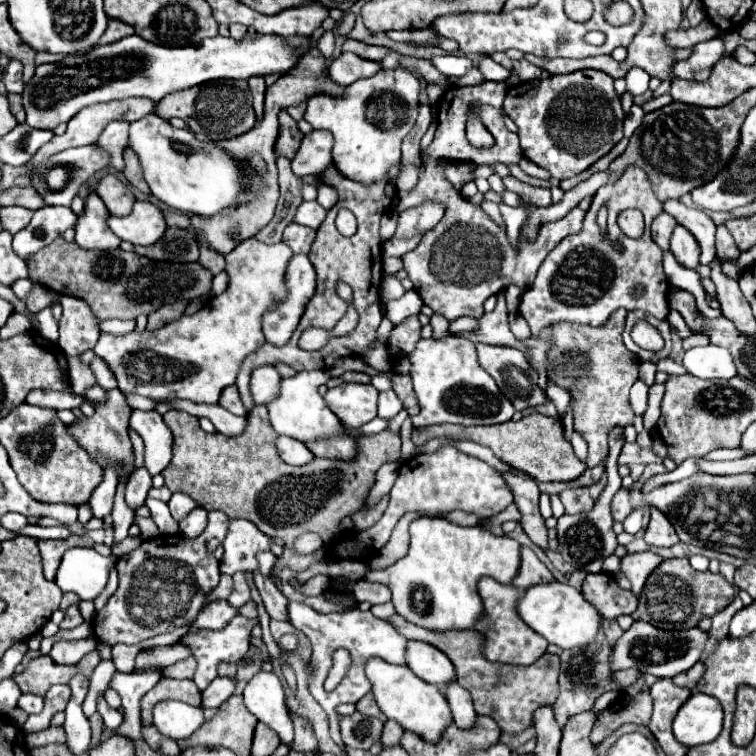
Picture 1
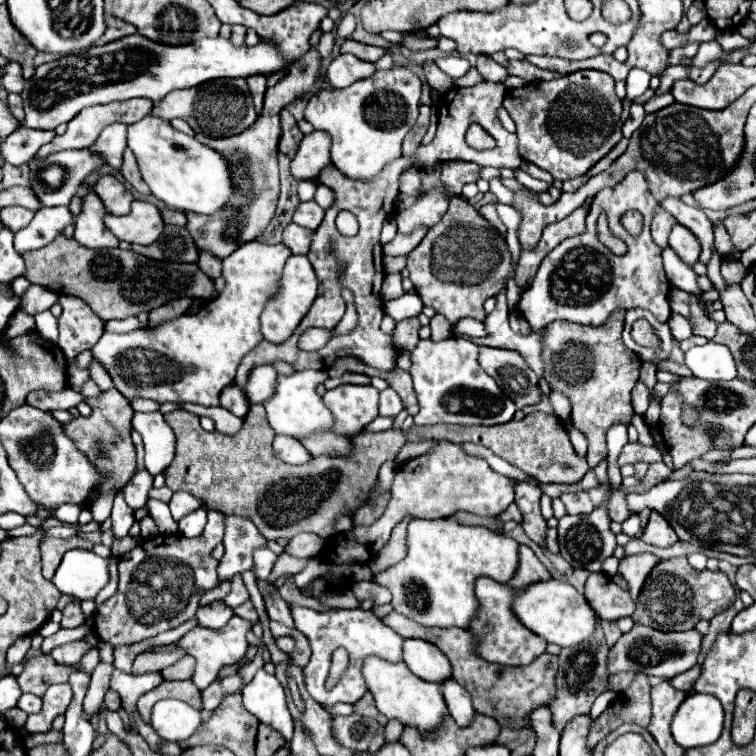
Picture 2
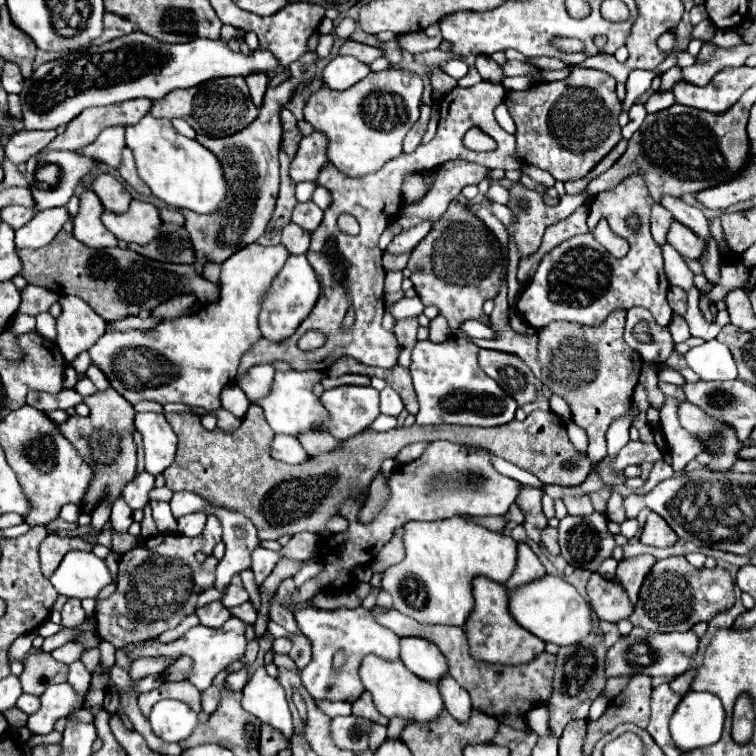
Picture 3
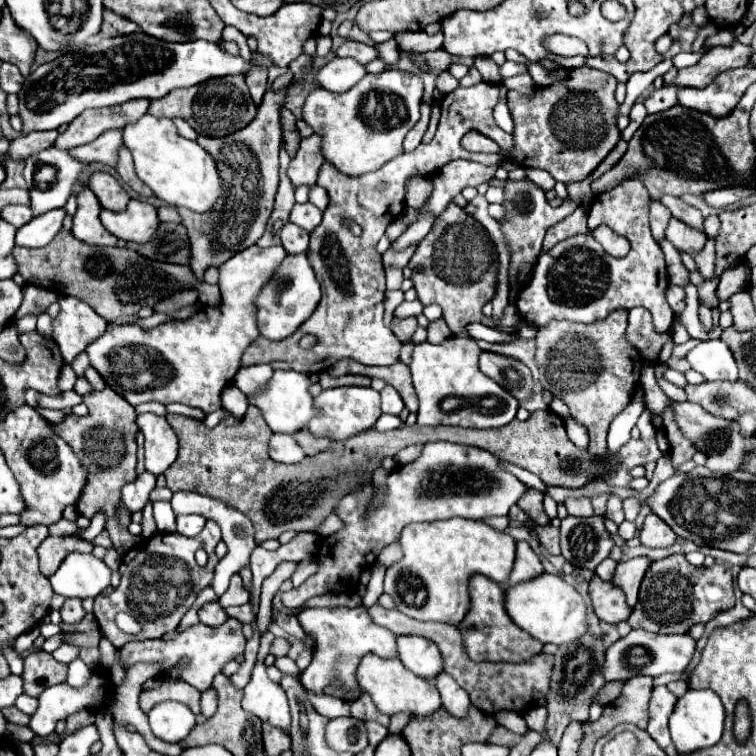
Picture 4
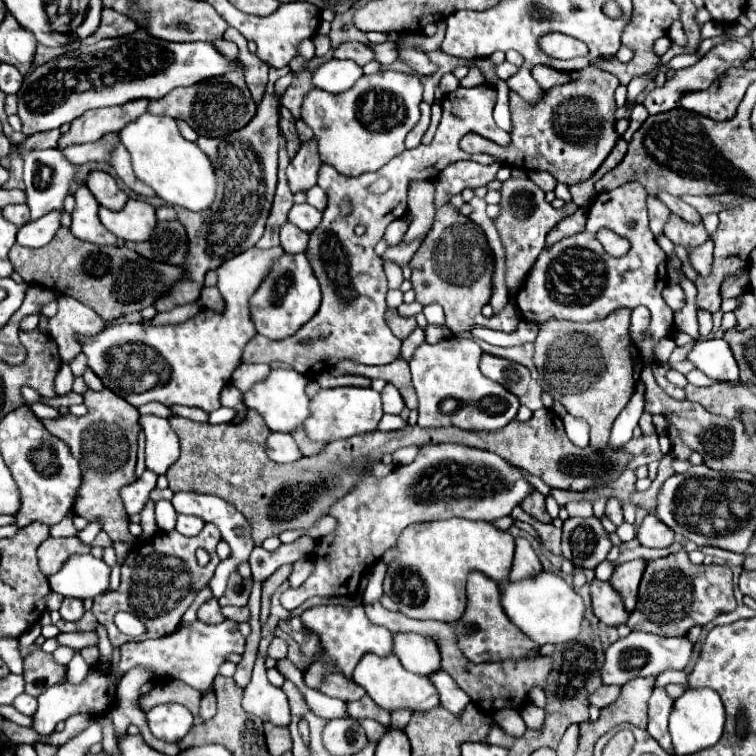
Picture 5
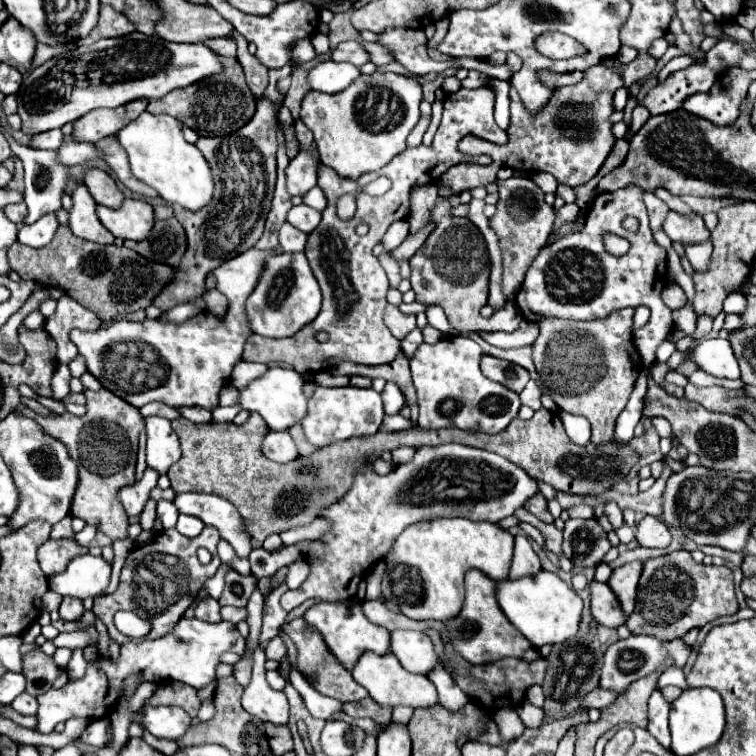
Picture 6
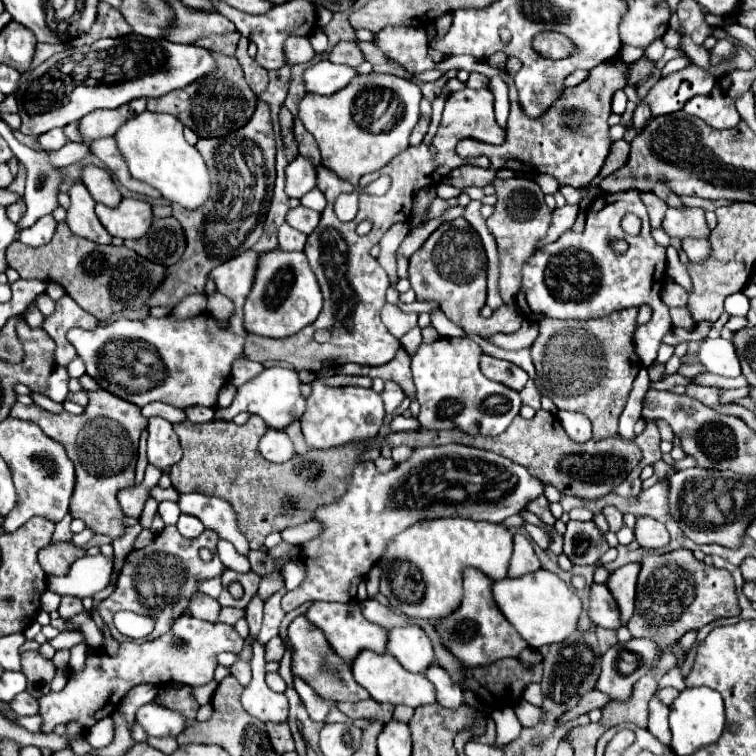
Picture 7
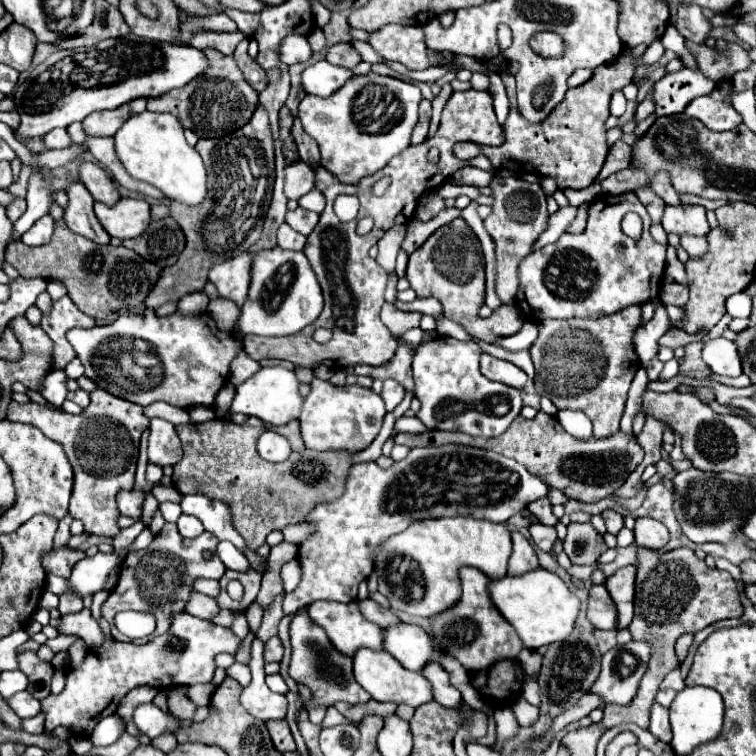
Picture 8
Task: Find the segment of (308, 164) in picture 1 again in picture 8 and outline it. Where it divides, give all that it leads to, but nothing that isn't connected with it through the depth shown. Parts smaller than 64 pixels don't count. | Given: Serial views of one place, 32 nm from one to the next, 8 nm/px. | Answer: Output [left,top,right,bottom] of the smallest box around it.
[284,160,314,200]

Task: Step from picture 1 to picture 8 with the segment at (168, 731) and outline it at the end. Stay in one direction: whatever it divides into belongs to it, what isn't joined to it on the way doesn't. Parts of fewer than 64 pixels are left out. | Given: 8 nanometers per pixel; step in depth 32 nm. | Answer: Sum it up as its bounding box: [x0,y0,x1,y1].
[132,702,180,740]

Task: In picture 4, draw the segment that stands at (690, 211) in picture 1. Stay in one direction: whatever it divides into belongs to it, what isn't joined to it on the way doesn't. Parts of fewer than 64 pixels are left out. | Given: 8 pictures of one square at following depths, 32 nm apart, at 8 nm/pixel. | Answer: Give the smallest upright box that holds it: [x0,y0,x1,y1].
[660,194,704,228]

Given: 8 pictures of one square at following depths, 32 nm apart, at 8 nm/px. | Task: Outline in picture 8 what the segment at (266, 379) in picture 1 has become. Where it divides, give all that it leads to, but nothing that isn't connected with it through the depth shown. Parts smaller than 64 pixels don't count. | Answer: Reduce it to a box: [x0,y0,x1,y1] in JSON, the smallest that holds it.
[230,350,260,386]

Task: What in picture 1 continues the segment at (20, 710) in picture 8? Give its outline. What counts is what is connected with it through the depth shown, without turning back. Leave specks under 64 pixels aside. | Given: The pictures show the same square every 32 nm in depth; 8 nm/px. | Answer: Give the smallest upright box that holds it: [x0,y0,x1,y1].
[18,694,44,714]

